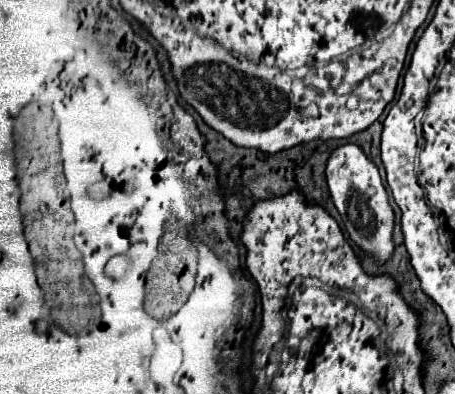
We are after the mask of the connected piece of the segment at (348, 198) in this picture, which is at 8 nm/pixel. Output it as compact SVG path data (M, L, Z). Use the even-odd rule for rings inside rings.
M349 142L337 146L331 152L325 168L325 178L333 204L339 210L351 240L357 242L363 250L375 254L379 262L385 262L393 252L393 210L387 202L387 192L383 188L377 166L365 156L365 152L357 144Z

